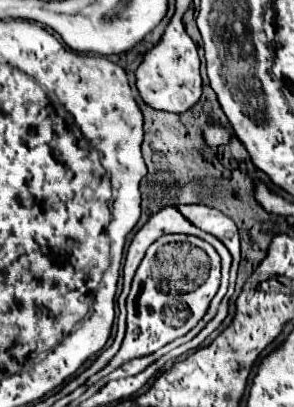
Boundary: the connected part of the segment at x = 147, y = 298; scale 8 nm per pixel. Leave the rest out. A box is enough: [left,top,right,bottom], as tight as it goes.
[96,235,220,377]

